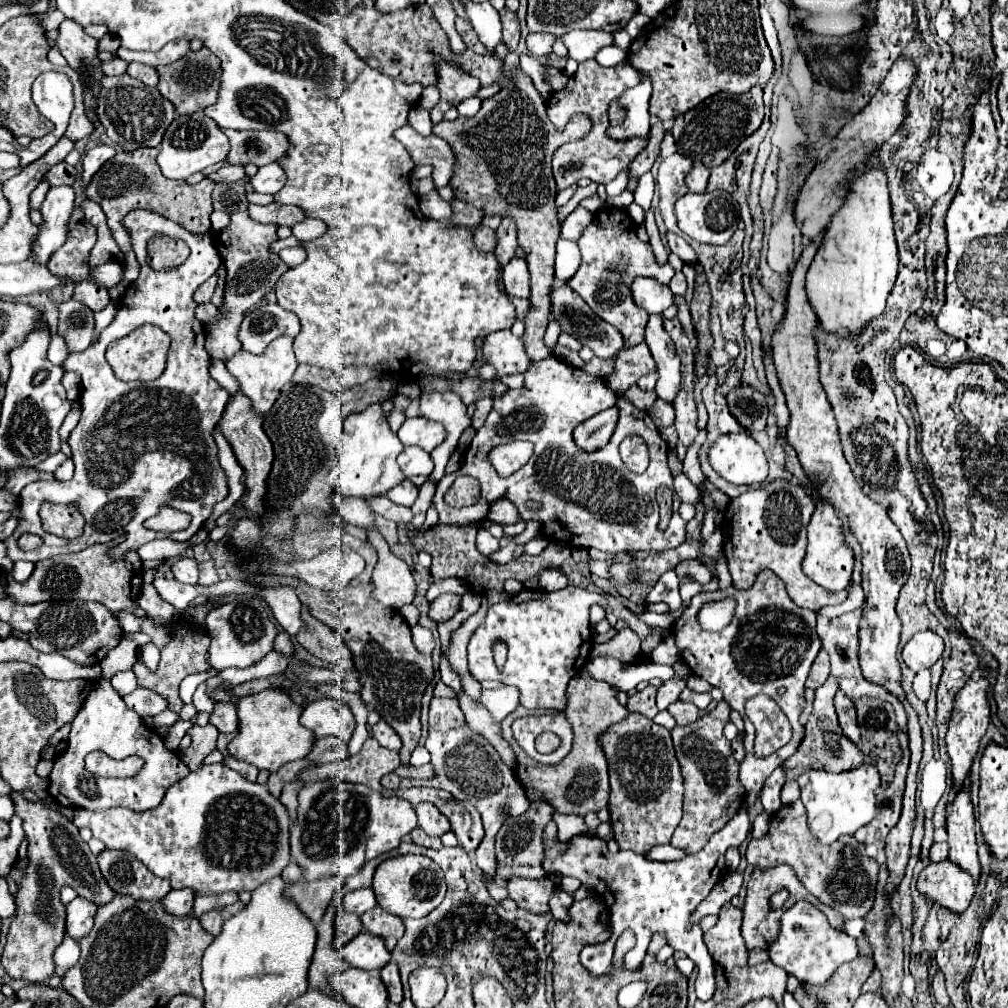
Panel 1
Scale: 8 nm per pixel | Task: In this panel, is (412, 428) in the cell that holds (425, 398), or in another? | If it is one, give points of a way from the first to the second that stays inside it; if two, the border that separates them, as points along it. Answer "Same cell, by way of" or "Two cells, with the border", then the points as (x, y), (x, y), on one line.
Two cells, with the border (421, 416), (425, 417), (426, 419), (441, 423), (444, 426), (446, 432), (445, 441), (439, 447), (436, 447), (436, 449), (434, 449), (431, 453)

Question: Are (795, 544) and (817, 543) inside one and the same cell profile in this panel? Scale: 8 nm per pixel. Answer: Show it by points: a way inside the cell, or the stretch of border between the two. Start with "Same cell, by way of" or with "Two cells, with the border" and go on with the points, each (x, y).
Two cells, with the border (817, 503), (807, 528), (807, 549), (802, 563), (802, 571), (814, 583), (823, 587), (823, 590), (831, 592), (846, 590)

